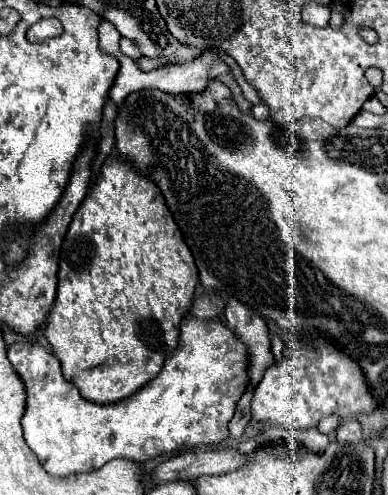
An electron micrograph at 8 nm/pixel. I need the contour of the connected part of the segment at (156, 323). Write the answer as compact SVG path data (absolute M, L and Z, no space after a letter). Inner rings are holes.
M108 156L102 162L102 166L100 166L100 170L96 174L96 180L94 180L88 196L84 198L84 202L76 210L74 220L72 220L72 224L68 228L68 234L64 236L62 254L60 254L56 300L52 304L52 310L50 310L46 326L44 326L44 336L52 344L52 352L58 356L58 360L62 364L64 378L68 382L72 382L80 390L82 398L86 398L90 402L96 402L96 404L106 404L106 402L112 404L112 402L118 402L118 400L134 394L138 388L142 388L148 380L152 380L160 372L160 368L164 364L164 358L168 356L168 352L172 348L176 348L178 336L180 336L180 322L186 316L188 308L192 306L196 286L198 286L198 268L194 264L194 256L192 256L188 244L184 242L182 232L180 232L178 224L174 222L174 218L172 218L172 214L170 214L170 210L166 206L166 200L164 200L160 188L150 178L138 174L126 160Z

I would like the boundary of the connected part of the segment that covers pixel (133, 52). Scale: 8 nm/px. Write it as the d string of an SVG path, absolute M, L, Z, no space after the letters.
M122 38L122 40L120 40L120 50L122 50L122 54L130 56L132 60L140 60L140 58L142 58L142 54L140 54L140 50L138 50L138 46L136 46L134 40Z

